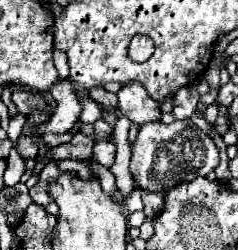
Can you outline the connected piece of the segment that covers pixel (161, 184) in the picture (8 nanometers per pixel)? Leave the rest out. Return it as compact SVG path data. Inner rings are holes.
M175 120L173 124L153 122L139 128L135 142L131 144L129 172L139 190L167 192L169 188L189 182L195 176L207 176L219 164L219 150L215 142L201 132L191 120Z

